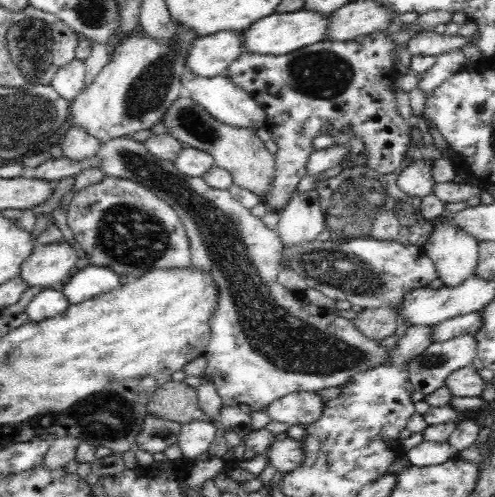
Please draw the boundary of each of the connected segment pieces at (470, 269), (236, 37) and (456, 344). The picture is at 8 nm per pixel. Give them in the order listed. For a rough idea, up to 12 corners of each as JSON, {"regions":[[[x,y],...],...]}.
{"regions":[[[435,220],[423,247],[444,287],[475,274],[479,243],[454,225]],[[243,30],[193,42],[185,66],[223,74],[243,53]],[[474,333],[430,343],[406,362],[408,381],[424,396],[472,363]]]}

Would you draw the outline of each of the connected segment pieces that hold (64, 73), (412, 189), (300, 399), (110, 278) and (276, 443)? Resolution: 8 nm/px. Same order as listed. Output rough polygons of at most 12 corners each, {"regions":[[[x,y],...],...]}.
{"regions":[[[74,59],[58,69],[53,89],[71,103],[82,92],[84,60]],[[433,160],[410,163],[398,187],[414,198],[434,190]],[[294,392],[265,411],[272,422],[305,426],[321,417],[316,392]],[[105,266],[73,271],[62,288],[70,305],[120,286],[120,275]],[[280,438],[267,448],[268,465],[293,471],[304,462],[299,440]]]}

